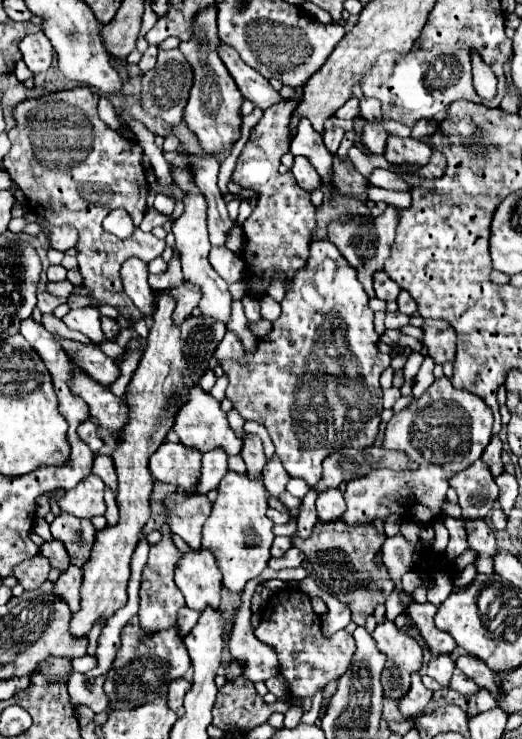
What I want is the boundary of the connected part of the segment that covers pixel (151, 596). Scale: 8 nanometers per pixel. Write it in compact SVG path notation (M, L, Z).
M163 526L161 532L163 532L161 542L151 546L149 560L147 560L147 566L143 570L141 592L139 592L139 596L141 596L139 620L141 620L141 626L143 626L145 632L157 632L157 630L165 630L165 628L175 626L177 624L177 610L181 606L185 606L185 598L183 598L181 590L177 590L177 586L173 582L173 570L175 570L177 560L181 558L181 552L171 540L169 526Z

